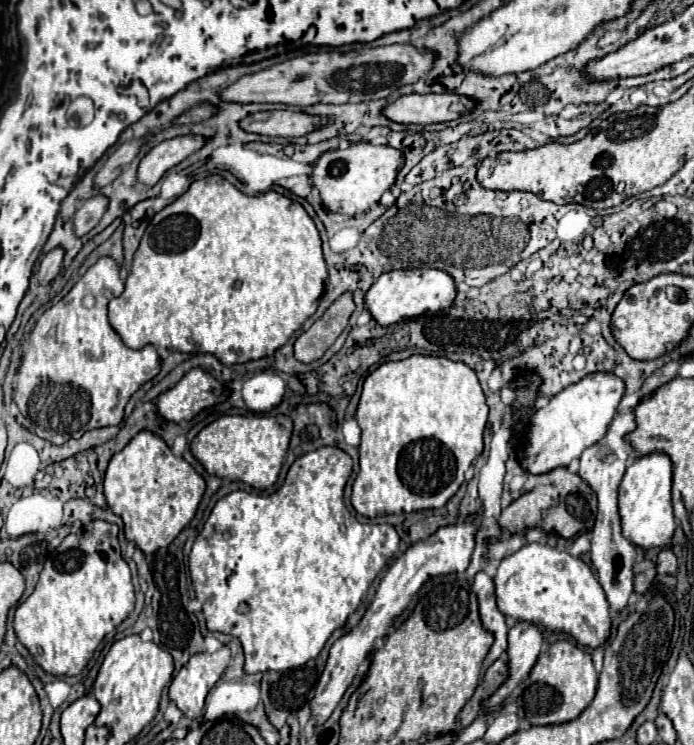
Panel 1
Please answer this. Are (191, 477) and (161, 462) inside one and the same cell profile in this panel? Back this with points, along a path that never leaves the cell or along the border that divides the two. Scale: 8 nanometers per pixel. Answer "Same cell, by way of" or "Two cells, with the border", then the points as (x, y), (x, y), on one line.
Same cell, by way of (177, 476)

